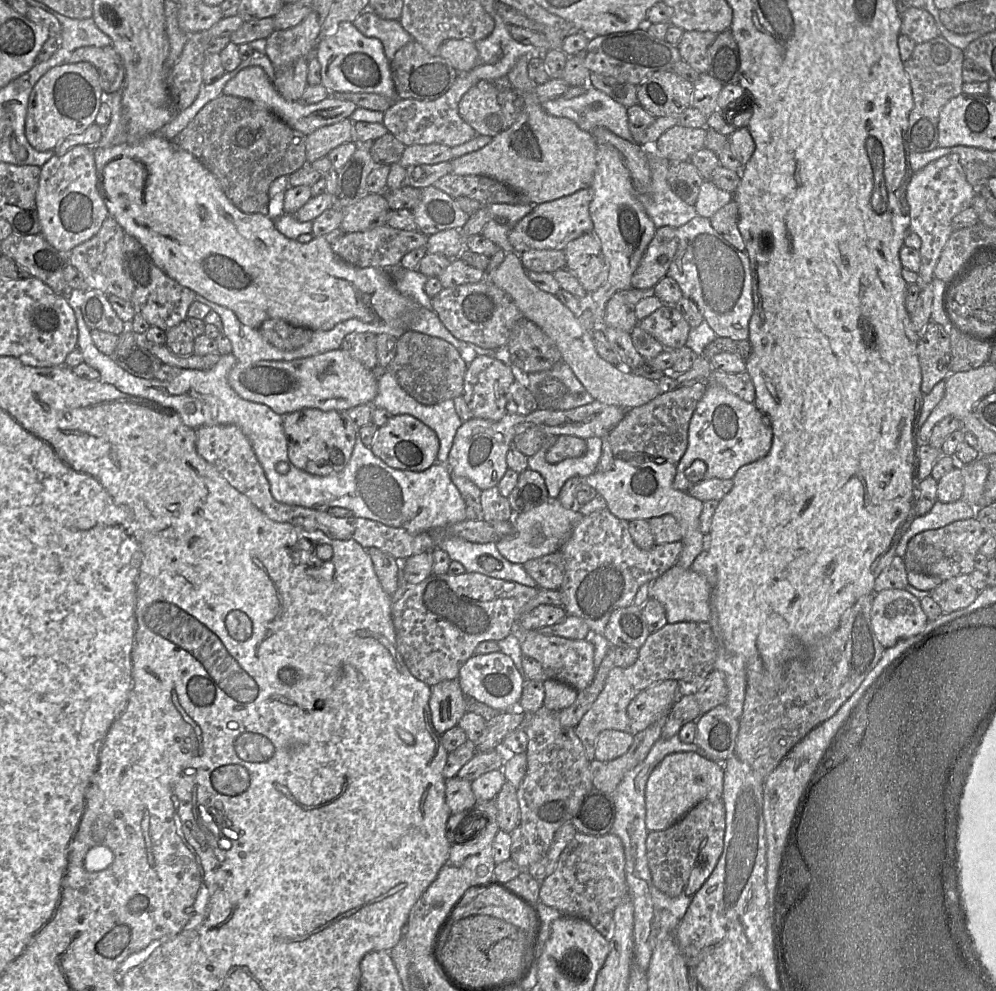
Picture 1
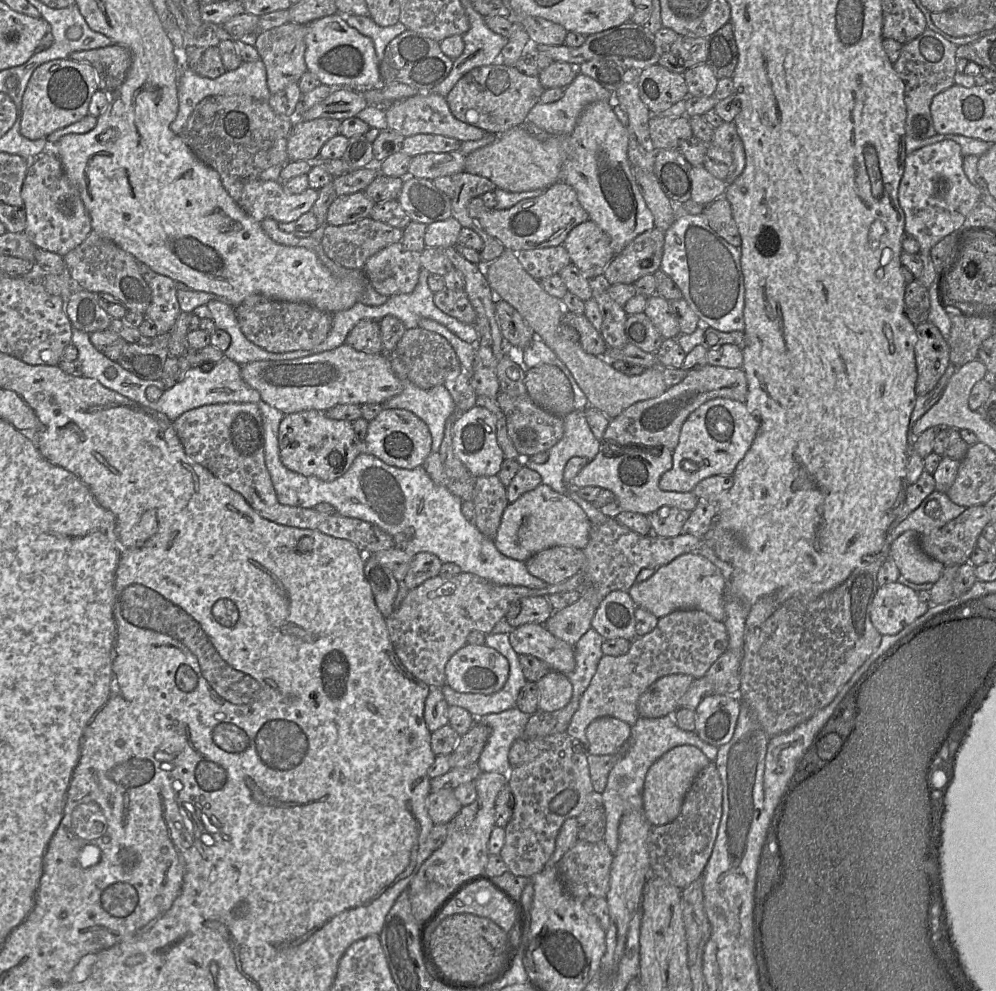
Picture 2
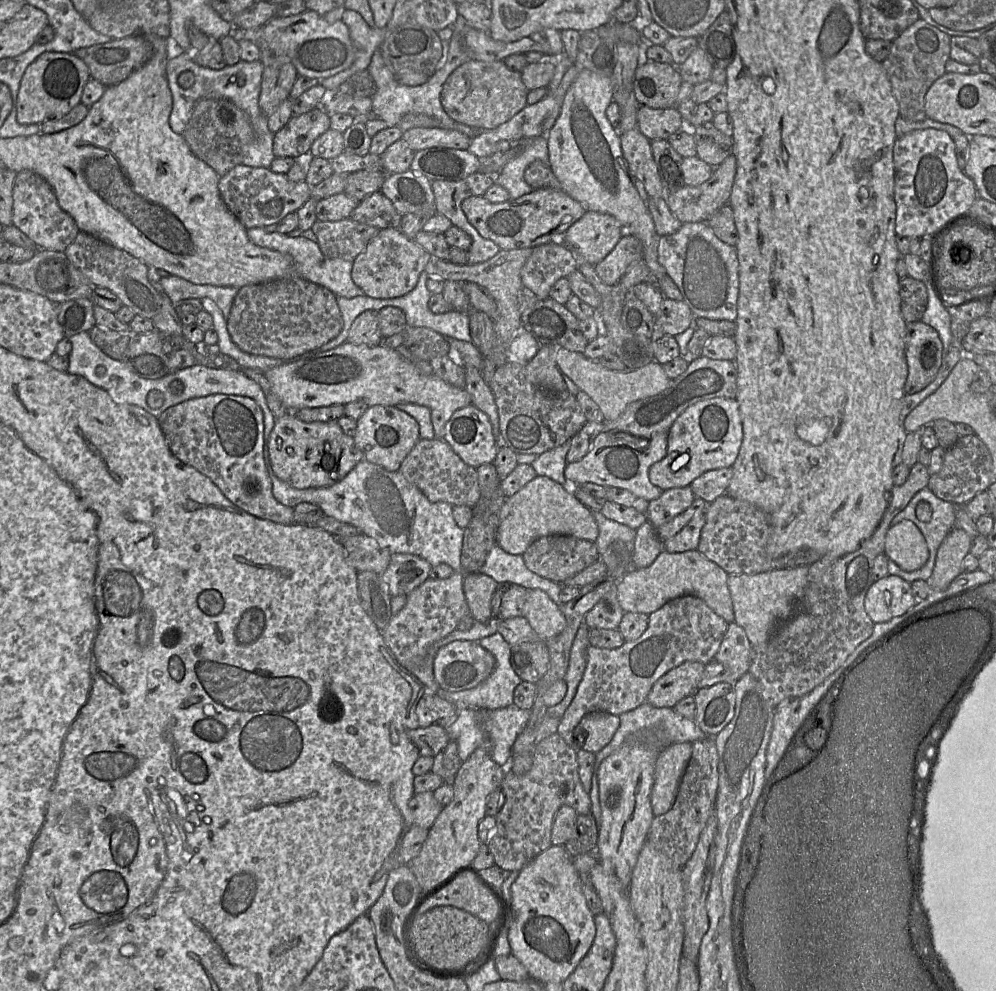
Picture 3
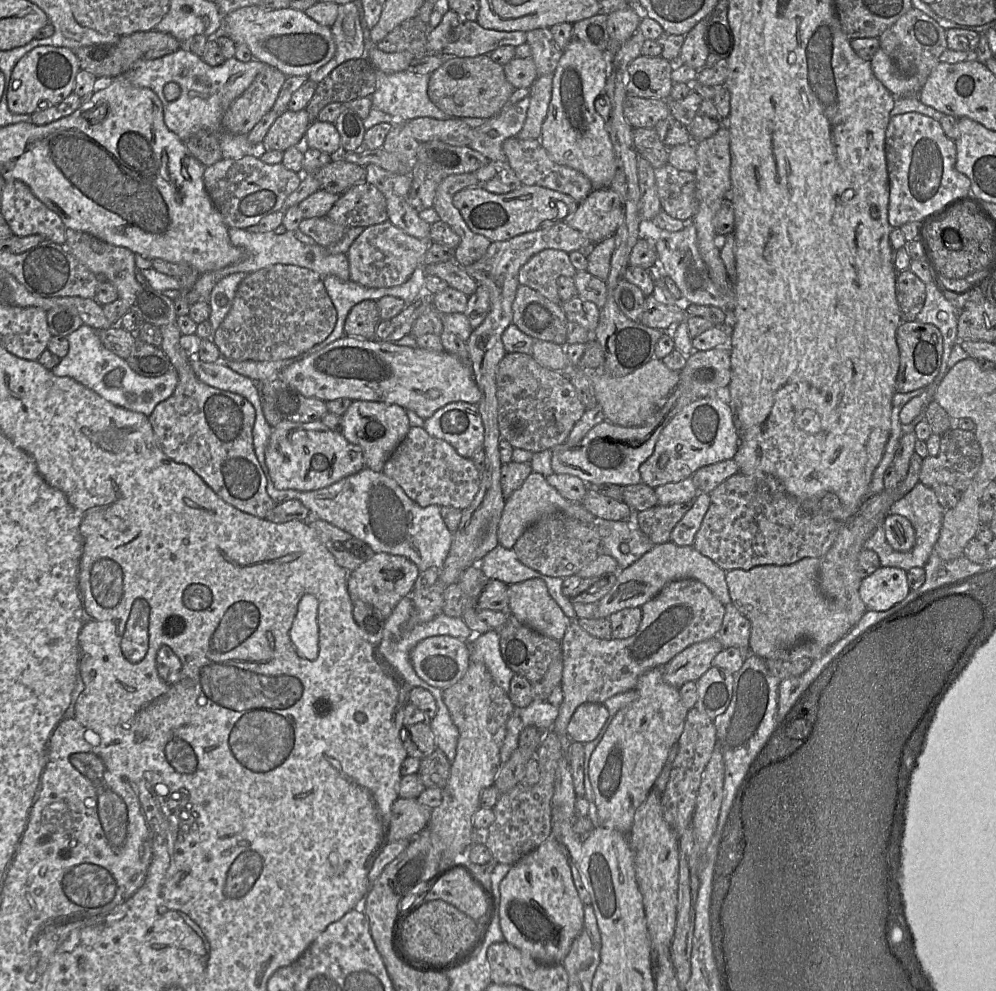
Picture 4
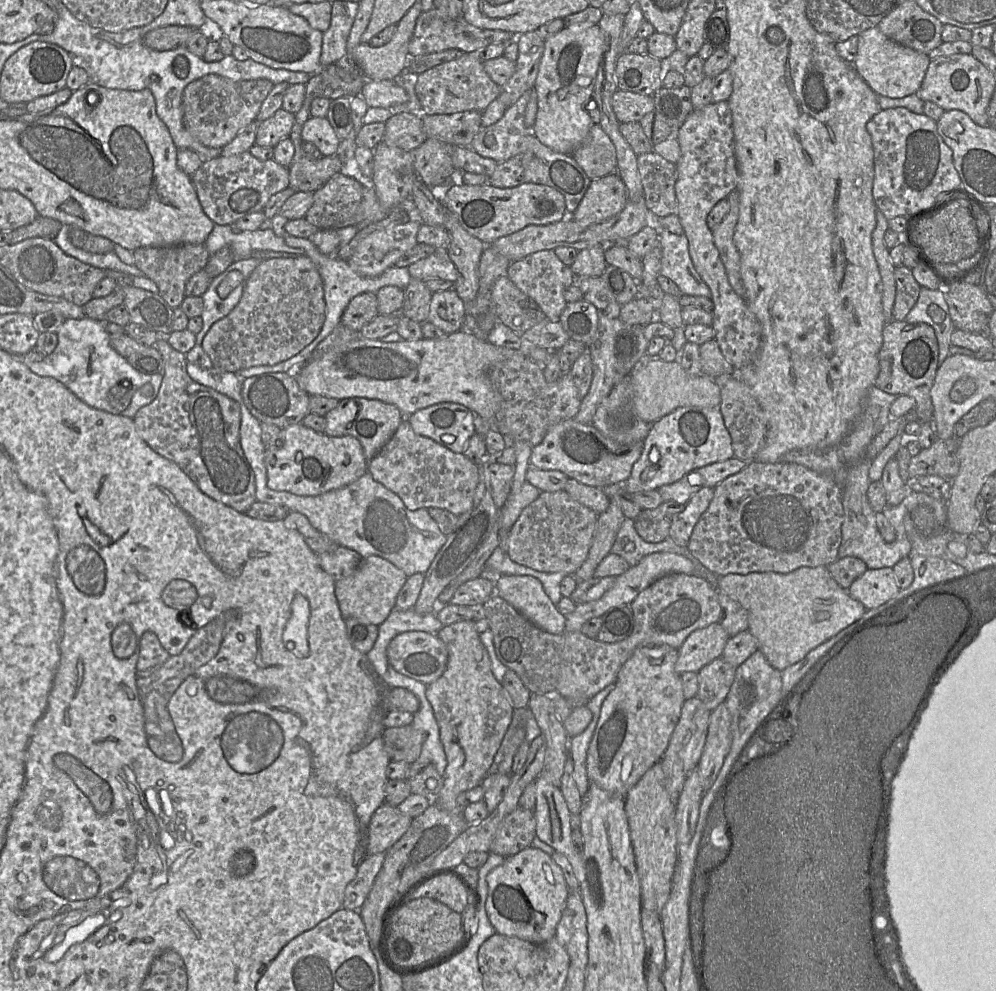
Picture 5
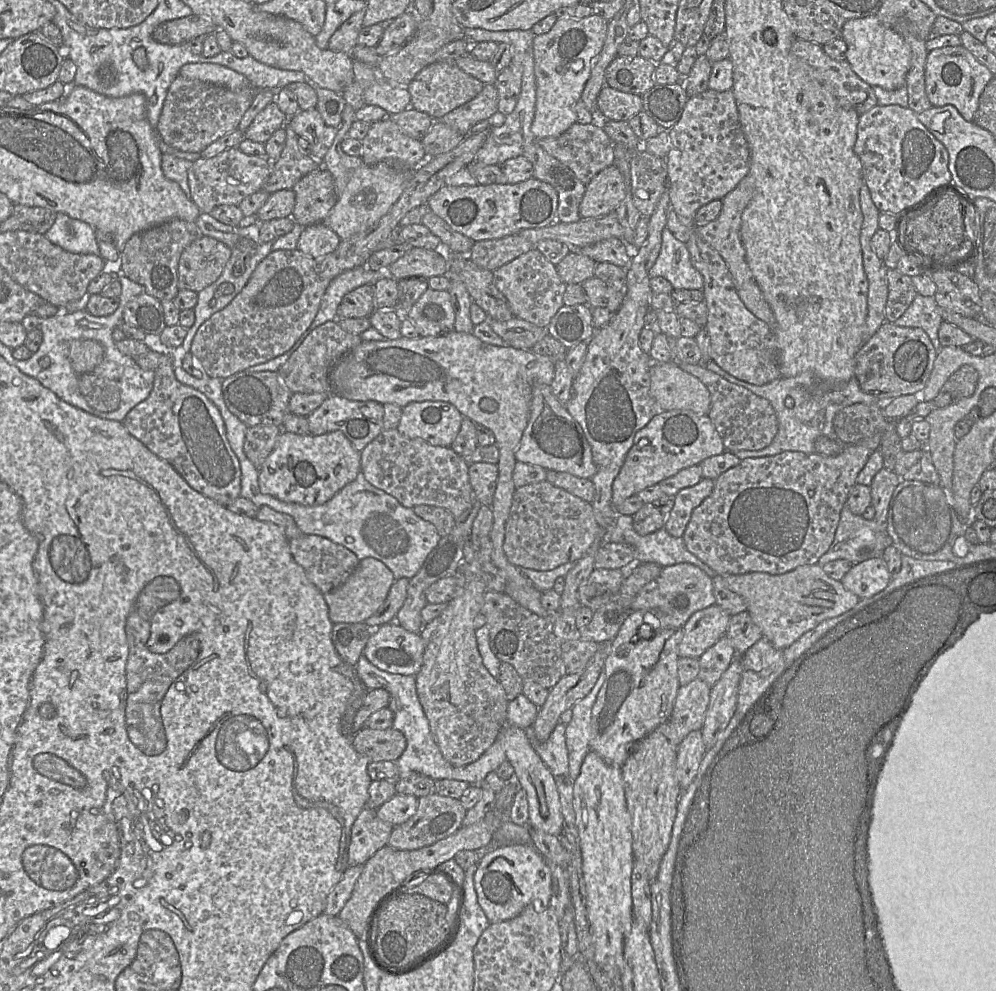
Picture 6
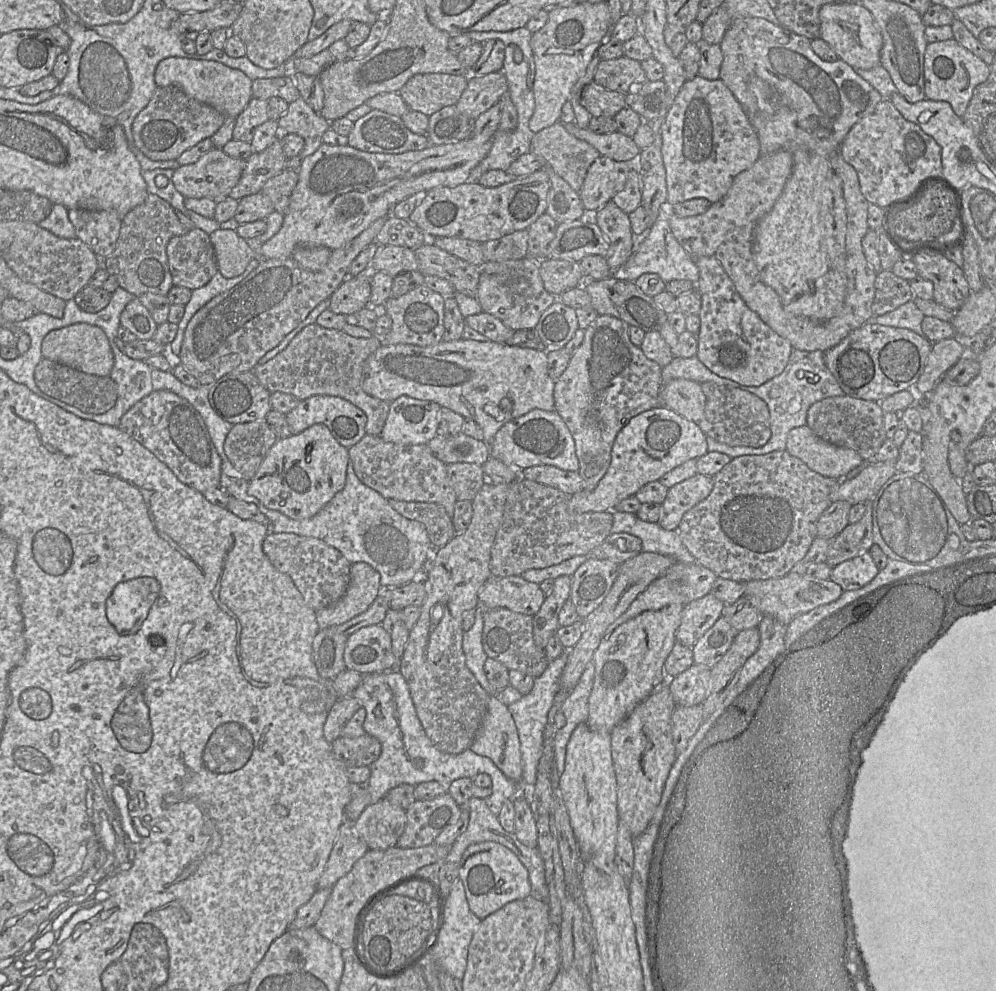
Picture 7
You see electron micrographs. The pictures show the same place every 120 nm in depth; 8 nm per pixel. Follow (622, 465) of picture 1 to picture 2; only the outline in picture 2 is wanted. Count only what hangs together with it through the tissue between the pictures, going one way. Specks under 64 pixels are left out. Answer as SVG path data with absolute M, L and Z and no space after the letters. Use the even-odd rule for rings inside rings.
M606 440L600 444L596 457L588 462L573 479L576 489L596 486L610 490L616 497L613 503L602 506L599 510L607 517L615 518L621 512L635 512L649 515L663 506L675 507L692 512L699 503L693 492L664 491L659 487L661 476L673 466L673 451L668 448L625 449L625 446Z

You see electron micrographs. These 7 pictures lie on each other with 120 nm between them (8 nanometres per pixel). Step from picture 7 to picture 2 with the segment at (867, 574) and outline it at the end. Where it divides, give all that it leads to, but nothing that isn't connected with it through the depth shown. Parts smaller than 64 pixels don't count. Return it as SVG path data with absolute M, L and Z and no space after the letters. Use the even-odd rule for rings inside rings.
M893 582L878 588L871 603L870 618L879 633L895 635L923 616L927 609L928 605L919 599L915 590L902 583Z

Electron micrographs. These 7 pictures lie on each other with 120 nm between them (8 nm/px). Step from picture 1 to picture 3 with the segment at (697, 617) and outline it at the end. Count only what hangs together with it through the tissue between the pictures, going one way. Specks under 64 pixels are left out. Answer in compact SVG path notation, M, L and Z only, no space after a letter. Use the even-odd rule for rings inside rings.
M697 549L678 553L663 550L650 566L632 568L617 581L617 599L624 612L649 615L672 599L693 595L702 599L727 623L731 623L735 621L735 616L727 581L728 573Z

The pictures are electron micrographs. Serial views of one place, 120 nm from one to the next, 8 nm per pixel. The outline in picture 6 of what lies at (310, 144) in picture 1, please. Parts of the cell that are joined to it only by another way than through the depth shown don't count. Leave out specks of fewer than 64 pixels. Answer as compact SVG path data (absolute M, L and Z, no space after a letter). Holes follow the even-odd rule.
M274 102L268 104L245 131L245 139L265 144L275 131L283 128L288 117Z

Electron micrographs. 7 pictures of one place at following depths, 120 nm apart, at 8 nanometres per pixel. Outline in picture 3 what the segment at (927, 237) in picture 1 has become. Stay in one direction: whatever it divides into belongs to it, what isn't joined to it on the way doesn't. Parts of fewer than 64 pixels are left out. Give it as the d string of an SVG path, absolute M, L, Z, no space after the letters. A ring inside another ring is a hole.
M927 128L897 138L893 147L895 233L907 238L938 237L953 221L968 215L978 197L973 181L959 168L953 139L944 130Z

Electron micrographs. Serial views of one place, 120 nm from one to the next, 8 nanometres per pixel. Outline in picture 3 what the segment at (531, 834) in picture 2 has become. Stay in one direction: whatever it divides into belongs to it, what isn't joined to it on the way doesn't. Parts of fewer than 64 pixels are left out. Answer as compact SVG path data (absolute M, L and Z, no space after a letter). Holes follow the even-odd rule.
M554 733L544 738L533 752L533 765L523 774L516 775L510 768L506 768L505 777L500 789L504 794L503 805L495 816L496 826L486 841L486 846L494 856L495 865L507 870L519 872L541 852L551 845L551 832L556 812L563 805L571 806L578 815L591 813L591 800L584 790L578 773L577 750L569 746L564 739Z

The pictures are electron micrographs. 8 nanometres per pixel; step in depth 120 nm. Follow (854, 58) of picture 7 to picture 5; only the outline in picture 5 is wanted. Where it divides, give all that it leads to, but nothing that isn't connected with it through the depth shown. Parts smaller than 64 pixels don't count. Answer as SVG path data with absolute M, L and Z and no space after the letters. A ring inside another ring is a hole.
M874 27L858 35L858 52L853 65L857 73L878 96L903 98L917 94L930 61L930 56L891 40L878 27Z

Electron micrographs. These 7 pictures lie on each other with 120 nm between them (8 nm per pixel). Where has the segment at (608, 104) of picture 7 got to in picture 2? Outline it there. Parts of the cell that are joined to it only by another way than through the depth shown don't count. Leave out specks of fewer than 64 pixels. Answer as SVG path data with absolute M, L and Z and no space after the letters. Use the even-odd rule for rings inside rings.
M653 114L649 119L649 133L656 150L677 149L680 140L693 136L689 118Z

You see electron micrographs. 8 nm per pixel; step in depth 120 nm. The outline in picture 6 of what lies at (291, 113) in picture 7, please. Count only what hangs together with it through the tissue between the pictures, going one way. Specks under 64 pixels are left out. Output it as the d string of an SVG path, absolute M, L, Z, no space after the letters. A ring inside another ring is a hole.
M316 108L299 110L287 122L298 136L307 139L311 157L321 162L331 147L338 128L325 124Z

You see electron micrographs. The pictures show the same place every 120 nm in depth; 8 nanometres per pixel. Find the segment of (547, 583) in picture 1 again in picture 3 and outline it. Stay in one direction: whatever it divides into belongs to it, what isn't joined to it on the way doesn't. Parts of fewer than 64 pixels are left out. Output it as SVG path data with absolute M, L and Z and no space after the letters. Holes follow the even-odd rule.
M568 535L540 537L522 557L530 571L558 583L600 559L595 542Z

